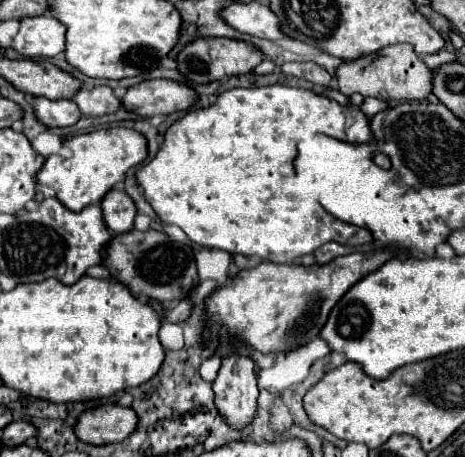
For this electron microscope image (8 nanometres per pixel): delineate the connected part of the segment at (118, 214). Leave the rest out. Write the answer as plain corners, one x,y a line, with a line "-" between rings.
117,187
111,189
107,197
103,197
101,201
101,211
109,231
127,233
127,229
133,229
133,219
137,215
137,209
123,189
117,189

